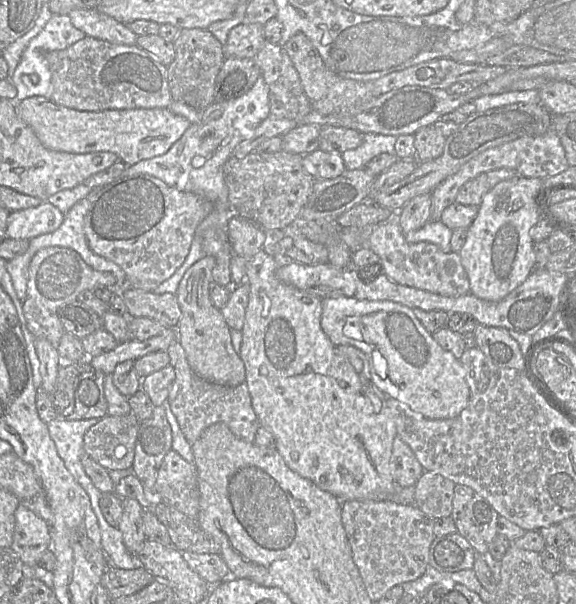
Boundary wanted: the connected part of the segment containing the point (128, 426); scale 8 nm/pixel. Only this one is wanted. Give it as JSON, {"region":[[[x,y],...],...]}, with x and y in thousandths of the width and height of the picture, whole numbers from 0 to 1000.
{"region":[[[227,684],[172,694],[146,720],[149,752],[191,778],[217,778],[231,772],[241,697]]]}

